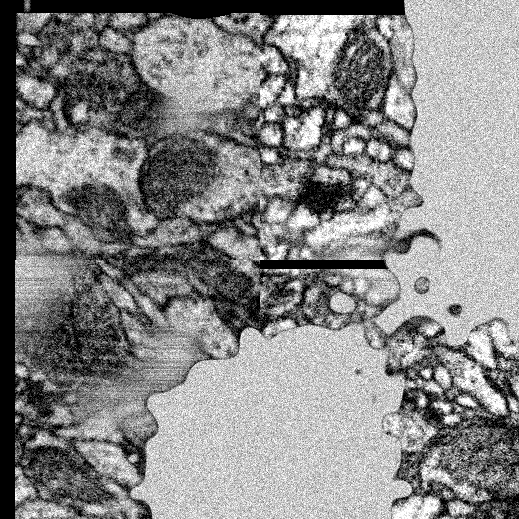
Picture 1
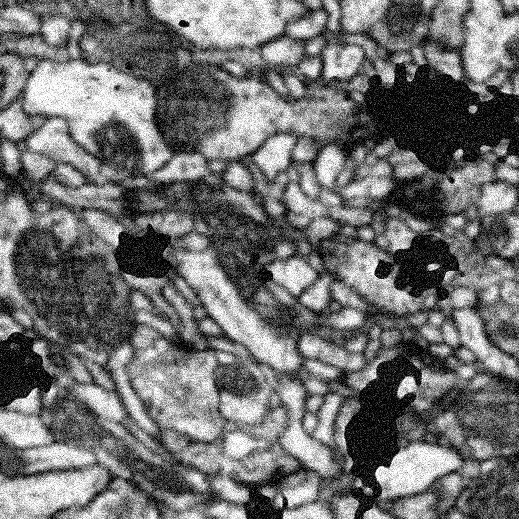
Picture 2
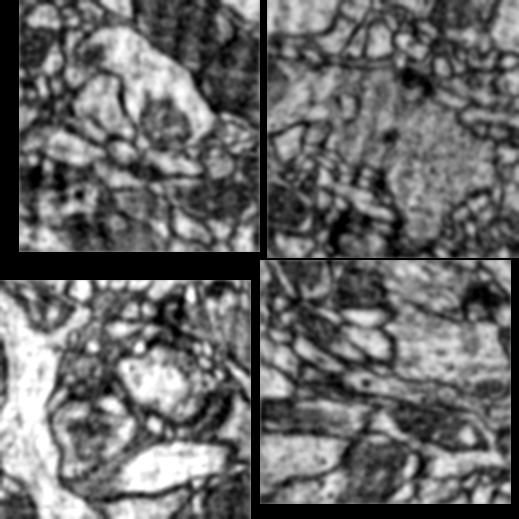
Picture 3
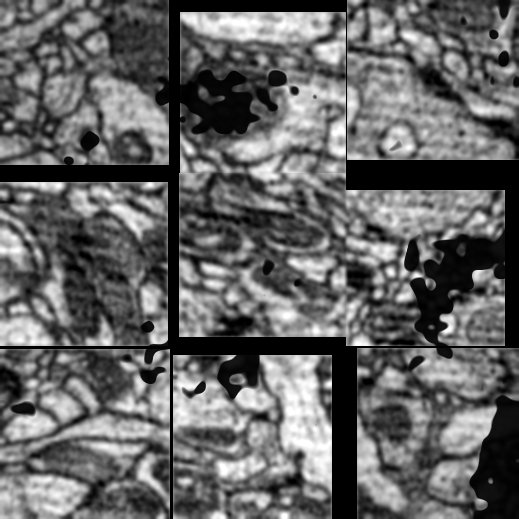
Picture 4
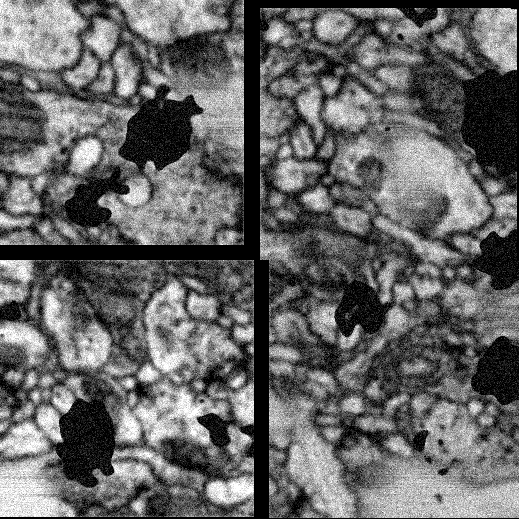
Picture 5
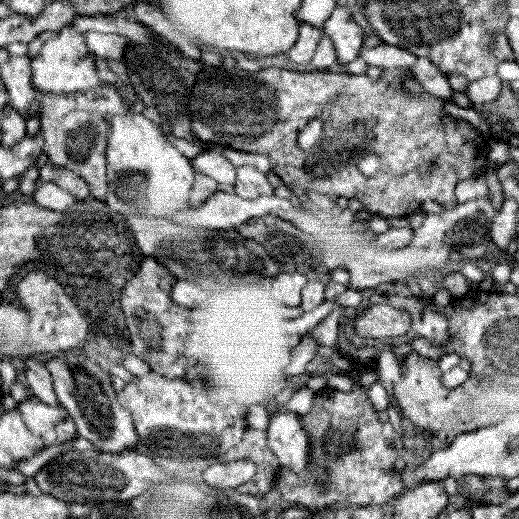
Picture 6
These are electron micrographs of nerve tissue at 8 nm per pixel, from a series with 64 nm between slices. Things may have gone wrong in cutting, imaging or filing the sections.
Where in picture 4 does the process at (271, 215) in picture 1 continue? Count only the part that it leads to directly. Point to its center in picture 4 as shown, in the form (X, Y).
(295, 167)

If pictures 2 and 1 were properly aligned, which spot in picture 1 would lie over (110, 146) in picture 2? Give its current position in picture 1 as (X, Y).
(101, 212)

